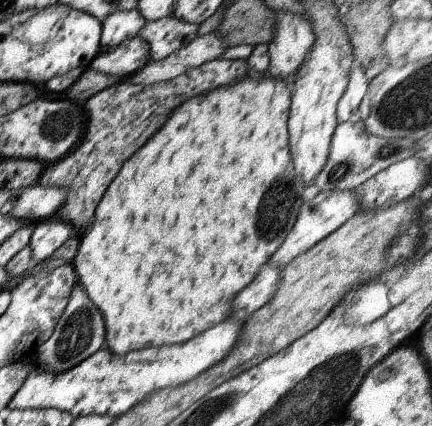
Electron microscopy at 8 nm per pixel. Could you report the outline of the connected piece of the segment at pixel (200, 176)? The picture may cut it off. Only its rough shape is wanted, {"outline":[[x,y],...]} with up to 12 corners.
{"outline":[[291,83],[195,96],[71,263],[116,357],[228,320],[297,221]]}

